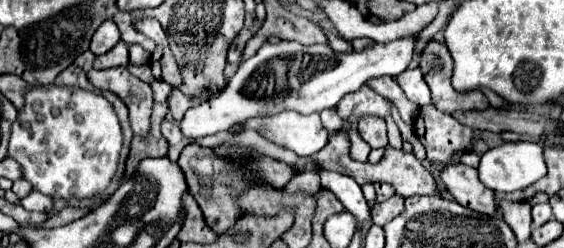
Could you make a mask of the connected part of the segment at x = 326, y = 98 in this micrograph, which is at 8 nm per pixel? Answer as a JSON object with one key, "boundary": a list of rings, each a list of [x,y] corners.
{"boundary":[[[407,36],[401,40],[393,40],[387,44],[371,44],[363,48],[361,52],[335,52],[329,46],[303,46],[299,42],[279,42],[279,44],[263,44],[257,54],[249,60],[245,60],[237,72],[231,76],[229,86],[215,98],[201,102],[199,106],[193,106],[185,112],[181,120],[181,132],[187,138],[201,138],[219,132],[219,128],[231,128],[235,122],[245,122],[249,118],[265,116],[265,114],[277,114],[281,110],[297,110],[301,114],[313,114],[321,112],[325,108],[335,108],[343,96],[357,92],[367,80],[377,78],[377,76],[397,76],[403,70],[407,70],[411,58],[413,58],[413,48],[415,48],[415,36]]]}

